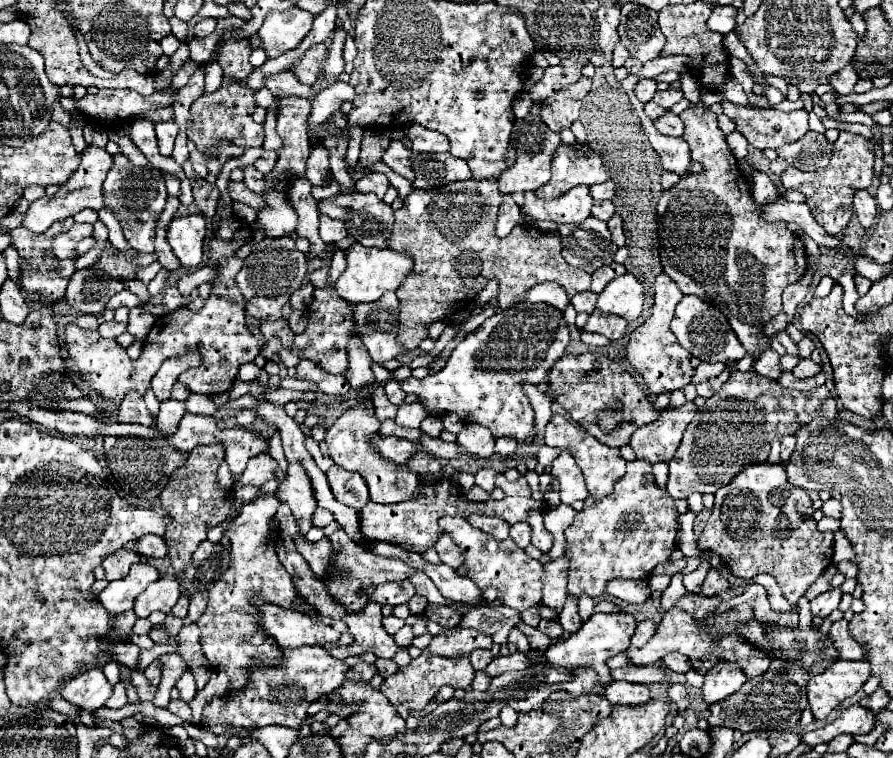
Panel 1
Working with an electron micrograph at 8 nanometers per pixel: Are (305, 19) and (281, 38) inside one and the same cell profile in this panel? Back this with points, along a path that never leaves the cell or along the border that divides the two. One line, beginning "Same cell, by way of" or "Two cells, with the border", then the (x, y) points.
Same cell, by way of (291, 28)

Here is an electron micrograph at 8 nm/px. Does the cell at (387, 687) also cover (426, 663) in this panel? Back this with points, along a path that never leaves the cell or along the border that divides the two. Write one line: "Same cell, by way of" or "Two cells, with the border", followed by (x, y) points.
Same cell, by way of (408, 682)

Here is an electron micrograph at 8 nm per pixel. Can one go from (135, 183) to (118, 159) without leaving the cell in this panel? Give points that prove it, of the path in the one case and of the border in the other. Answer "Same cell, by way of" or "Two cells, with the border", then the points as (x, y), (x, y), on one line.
Same cell, by way of (126, 171)

